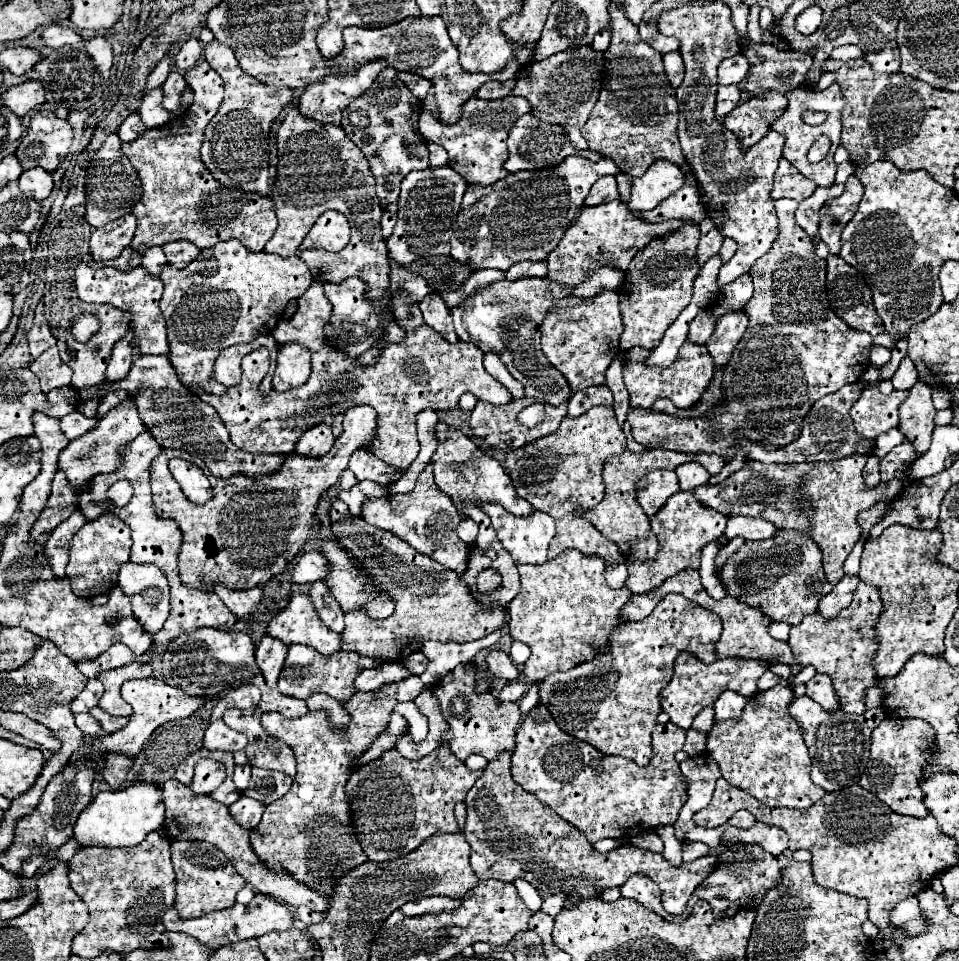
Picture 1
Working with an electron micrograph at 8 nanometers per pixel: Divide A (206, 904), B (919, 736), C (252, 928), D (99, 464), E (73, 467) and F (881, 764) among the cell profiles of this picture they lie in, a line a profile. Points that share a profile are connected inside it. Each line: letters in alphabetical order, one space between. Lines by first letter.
A
B F
C
D E

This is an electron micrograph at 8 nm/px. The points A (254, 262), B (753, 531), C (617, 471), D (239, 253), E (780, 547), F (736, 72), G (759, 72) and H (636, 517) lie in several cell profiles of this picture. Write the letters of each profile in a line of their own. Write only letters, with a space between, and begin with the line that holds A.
A D
B
C H
E
F
G

